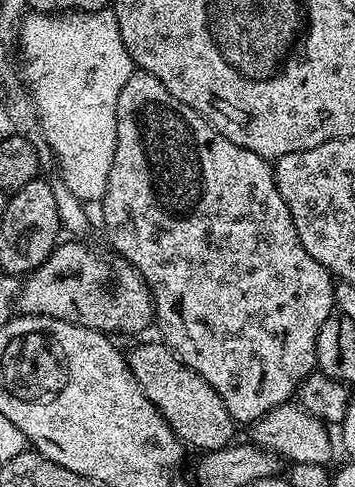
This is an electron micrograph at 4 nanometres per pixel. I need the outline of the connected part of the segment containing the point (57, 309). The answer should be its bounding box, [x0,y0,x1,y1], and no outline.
[16,239,154,334]

